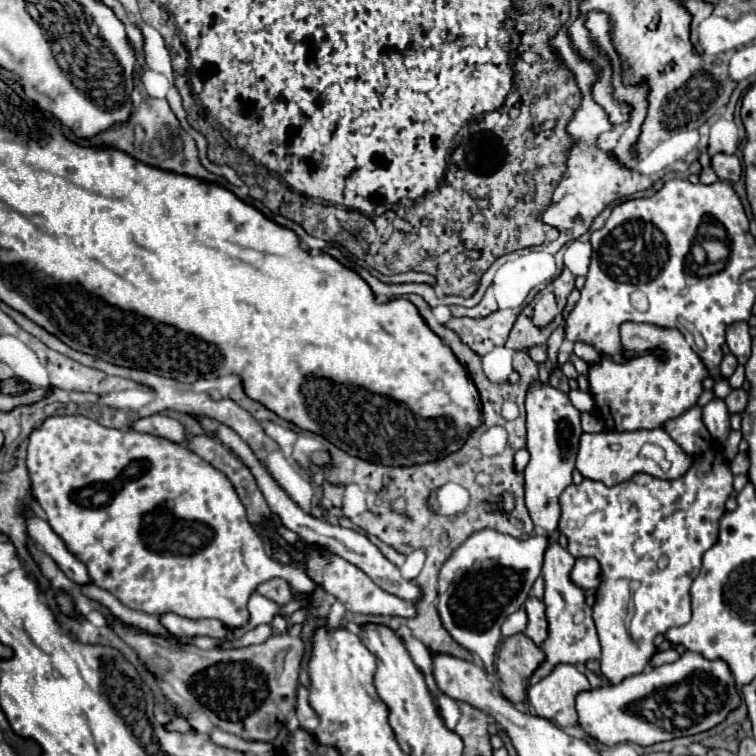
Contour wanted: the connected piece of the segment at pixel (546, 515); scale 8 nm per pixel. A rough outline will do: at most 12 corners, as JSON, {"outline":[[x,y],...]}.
{"outline":[[540,380],[526,394],[534,526],[558,528],[580,412]]}

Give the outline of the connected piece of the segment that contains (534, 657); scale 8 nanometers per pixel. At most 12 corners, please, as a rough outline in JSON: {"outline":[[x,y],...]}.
{"outline":[[526,634],[504,638],[496,652],[502,696],[524,702],[544,652]]}

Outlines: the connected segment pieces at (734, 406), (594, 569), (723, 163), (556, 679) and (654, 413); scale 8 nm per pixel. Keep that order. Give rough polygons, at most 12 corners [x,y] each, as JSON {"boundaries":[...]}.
{"boundaries":[[[742,388],[732,390],[726,400],[732,414],[742,412],[748,394]],[[576,558],[570,580],[582,590],[598,586],[598,562]],[[714,154],[712,168],[720,180],[738,182],[740,160],[728,154]],[[572,664],[528,688],[536,716],[576,726],[574,698],[590,690]],[[624,322],[588,392],[608,430],[698,402],[708,368],[680,330]]]}

